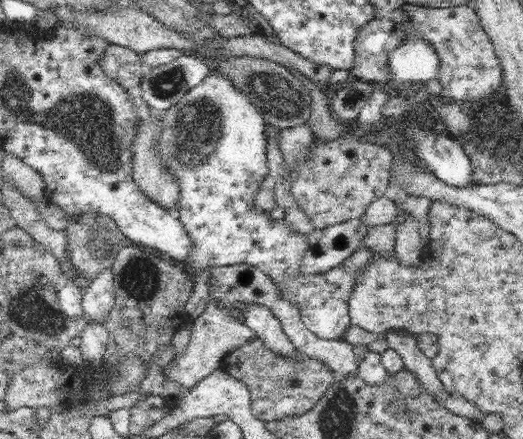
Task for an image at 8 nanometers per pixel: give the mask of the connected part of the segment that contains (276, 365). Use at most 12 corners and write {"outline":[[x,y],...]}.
{"outline":[[259,337],[223,368],[264,422],[309,411],[339,377]]}

